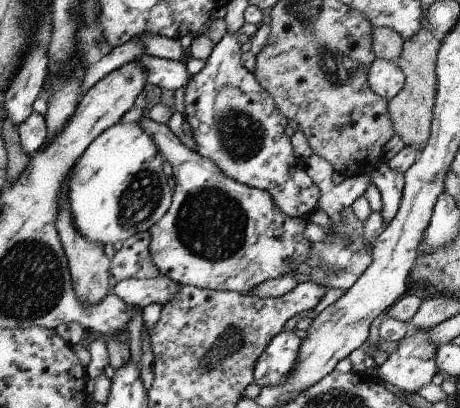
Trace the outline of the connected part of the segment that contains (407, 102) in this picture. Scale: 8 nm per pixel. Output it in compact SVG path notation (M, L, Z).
M422 26L412 39L404 40L401 56L397 59L397 65L401 67L404 74L403 90L388 102L394 134L401 138L405 147L414 148L417 152L421 152L429 140L436 97L436 56L440 47L440 41L430 31L427 29L427 26Z

